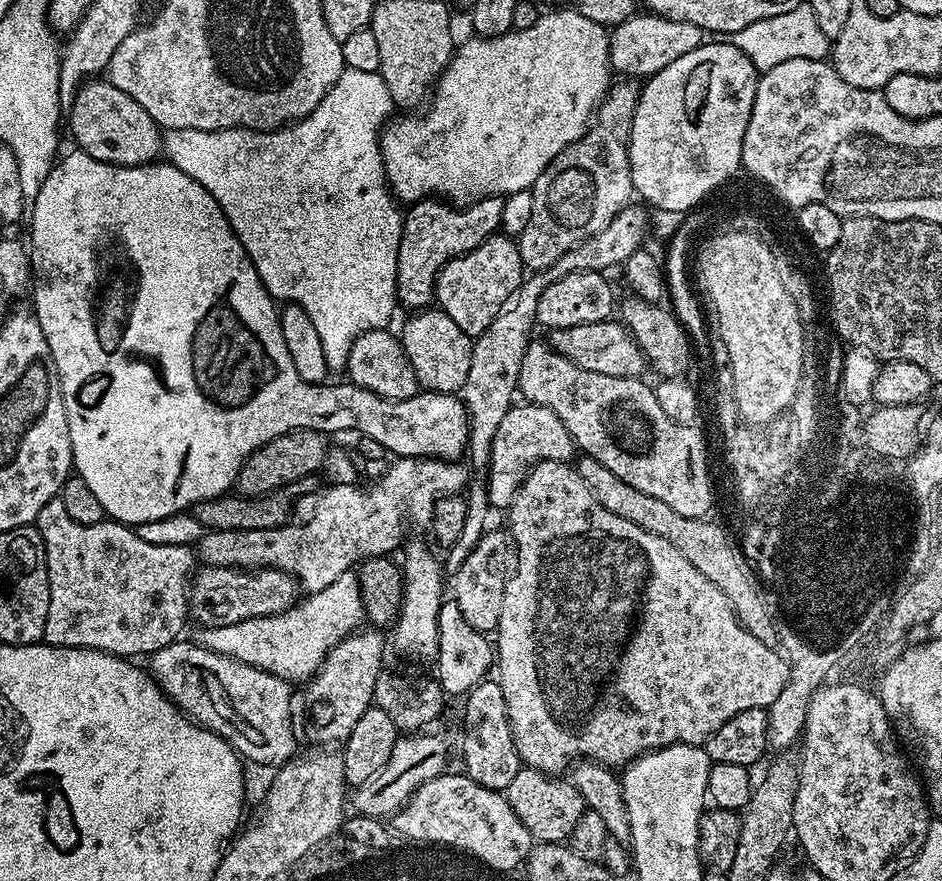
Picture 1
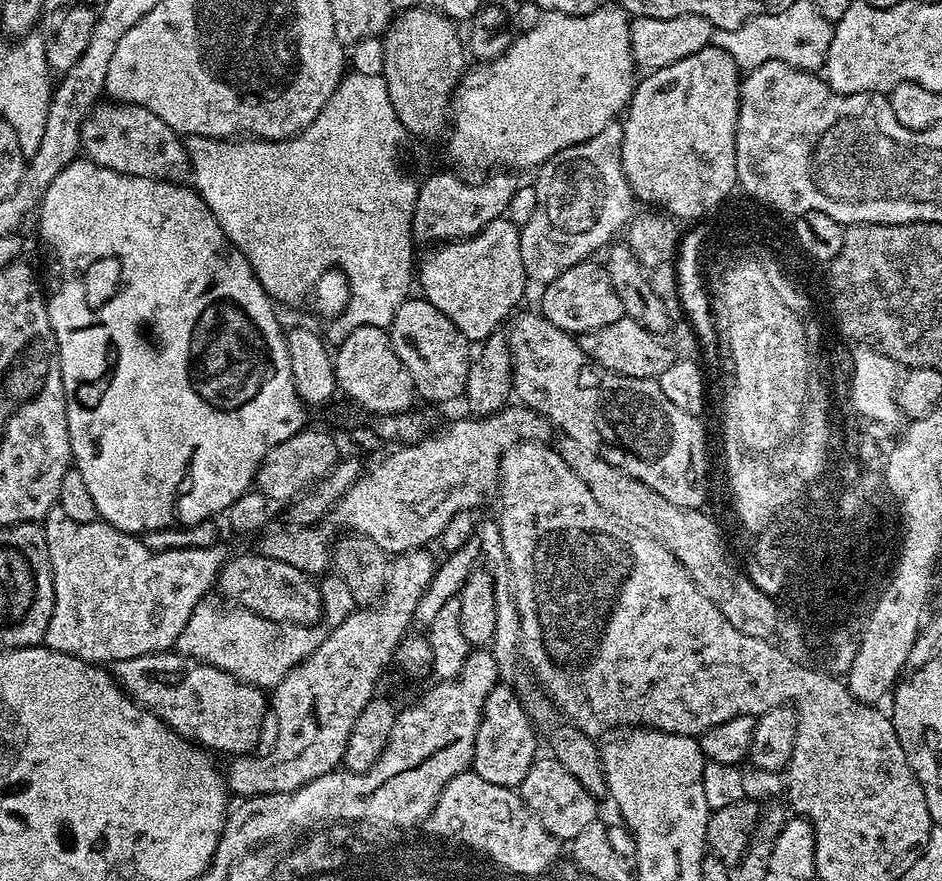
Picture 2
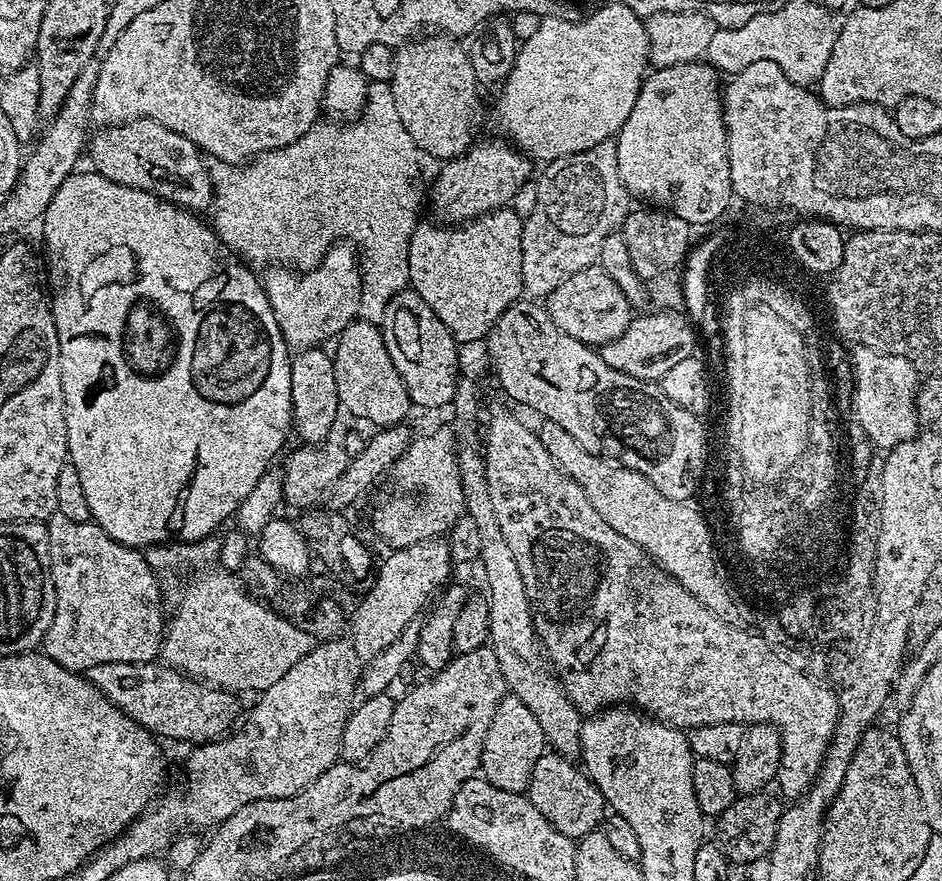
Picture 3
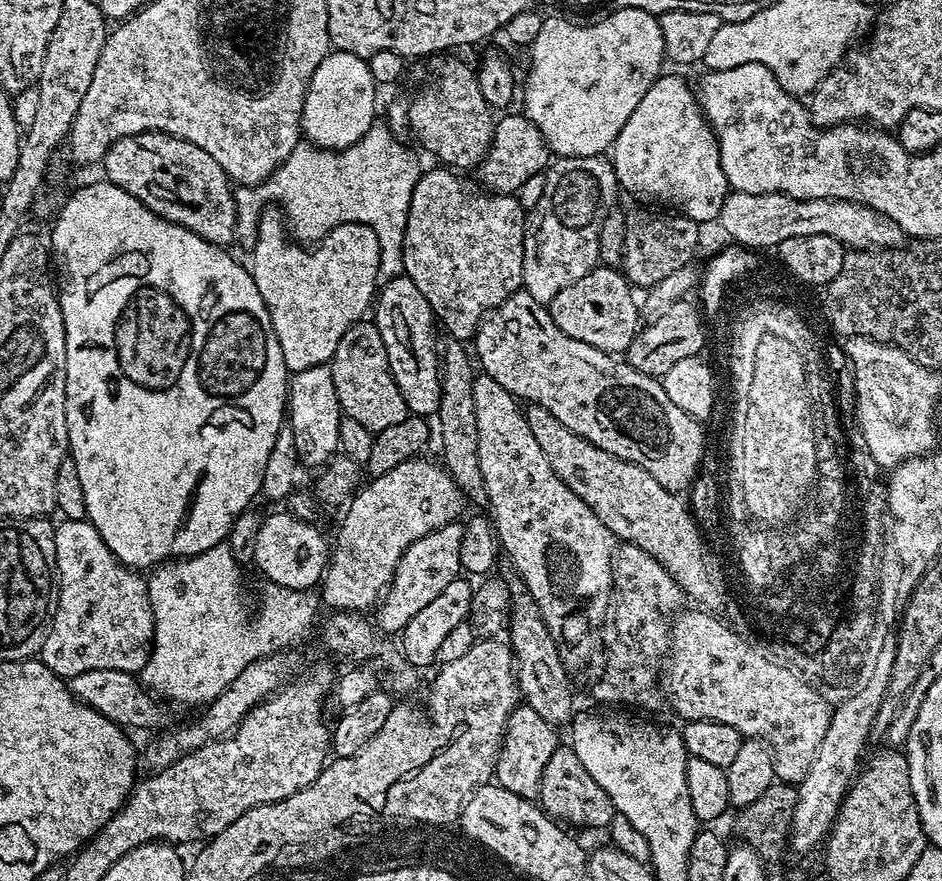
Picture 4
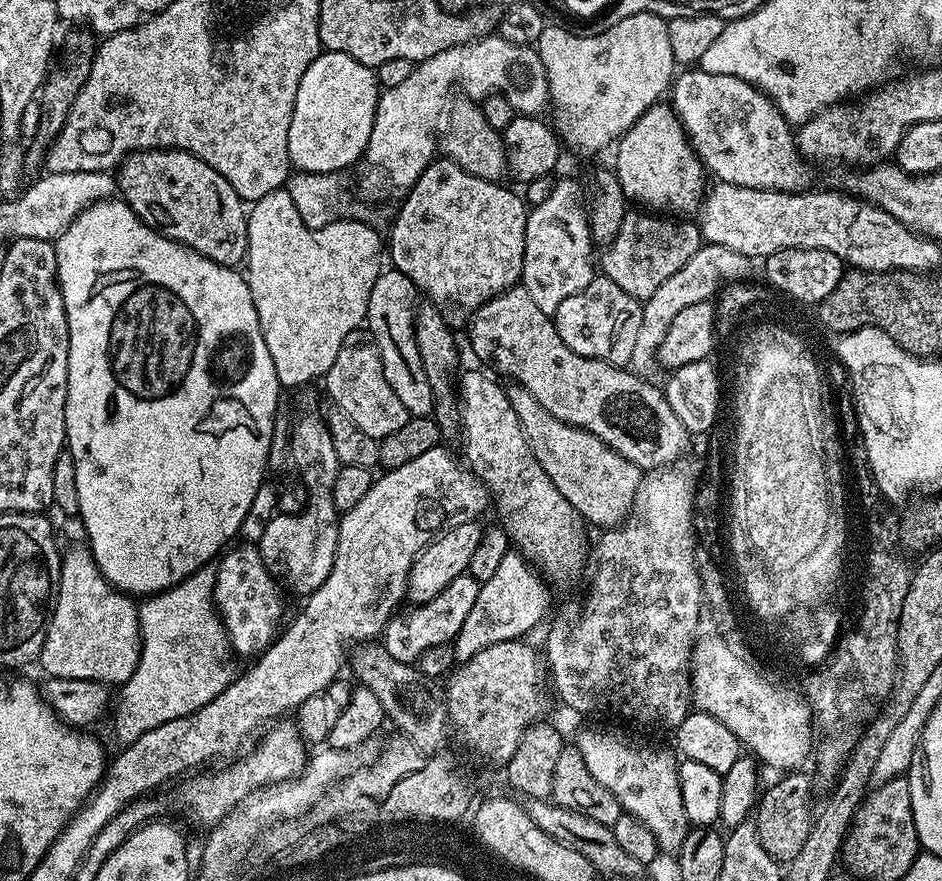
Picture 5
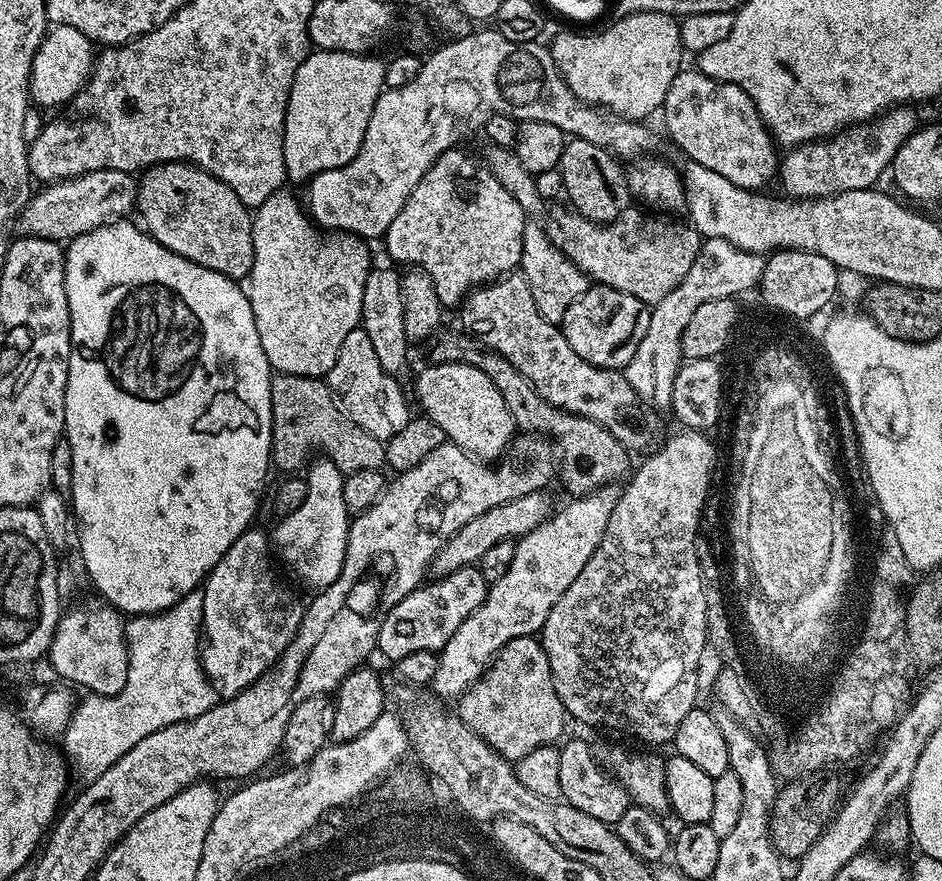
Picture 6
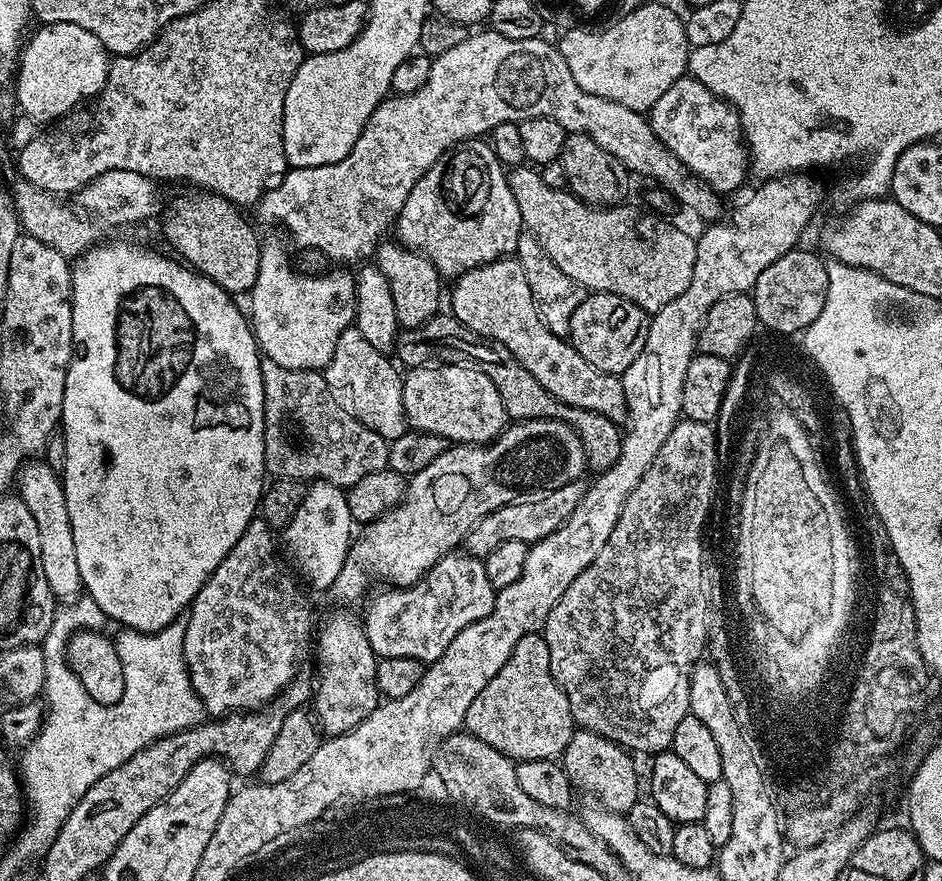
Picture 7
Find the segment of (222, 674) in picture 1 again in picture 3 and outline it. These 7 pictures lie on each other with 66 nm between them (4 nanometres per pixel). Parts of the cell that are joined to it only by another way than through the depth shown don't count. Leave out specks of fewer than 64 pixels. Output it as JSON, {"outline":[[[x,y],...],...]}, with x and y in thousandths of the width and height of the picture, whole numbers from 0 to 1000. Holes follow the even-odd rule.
{"outline":[[[108,751],[108,756],[96,756],[91,766],[118,799],[125,801],[125,806],[175,841],[201,840],[204,847],[220,844],[235,839],[251,817],[251,808],[246,805],[247,787],[206,772],[173,751]]]}

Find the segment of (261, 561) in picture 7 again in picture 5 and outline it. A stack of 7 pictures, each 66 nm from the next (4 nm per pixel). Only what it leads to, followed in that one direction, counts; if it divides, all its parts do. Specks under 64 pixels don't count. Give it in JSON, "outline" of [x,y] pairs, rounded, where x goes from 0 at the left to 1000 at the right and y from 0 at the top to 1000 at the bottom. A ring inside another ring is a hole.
{"outline":[[[259,617],[254,621],[243,621],[232,632],[225,679],[229,682],[229,692],[238,706],[238,713],[242,716],[245,739],[249,743],[252,740],[255,745],[272,747],[298,716],[301,681],[297,677],[298,666],[286,650],[275,623],[271,619]]]}

